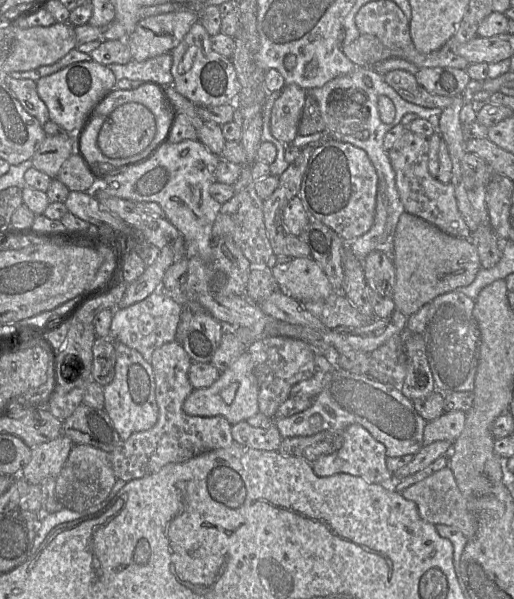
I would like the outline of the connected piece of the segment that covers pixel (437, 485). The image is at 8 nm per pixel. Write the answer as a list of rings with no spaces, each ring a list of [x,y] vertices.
[[[445,467],[425,479],[412,484],[401,491],[402,496],[413,501],[420,517],[431,524],[454,526],[467,537],[472,538],[477,531],[478,523],[475,515],[468,509],[465,498],[460,492],[452,470]]]

